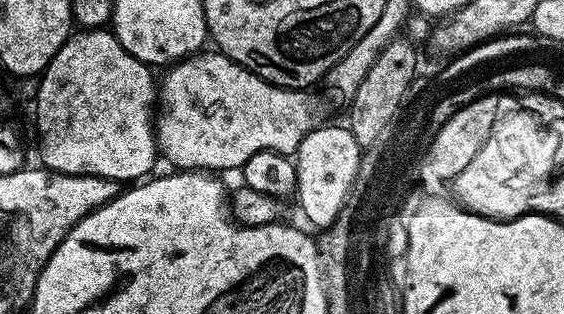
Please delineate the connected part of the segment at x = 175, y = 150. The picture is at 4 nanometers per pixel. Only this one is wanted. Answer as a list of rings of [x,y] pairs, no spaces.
[[[203,51],[188,57],[184,61],[179,61],[167,68],[163,77],[160,77],[160,84],[157,86],[157,96],[160,98],[160,108],[156,113],[157,148],[171,161],[173,168],[178,171],[219,171],[218,169],[241,170],[242,166],[252,159],[252,155],[257,153],[280,153],[283,155],[297,154],[300,143],[307,137],[313,129],[323,124],[322,105],[313,97],[313,92],[301,89],[285,89],[279,85],[273,85],[270,81],[265,81],[252,71],[245,69],[243,65],[238,65],[230,57],[221,51]]]

